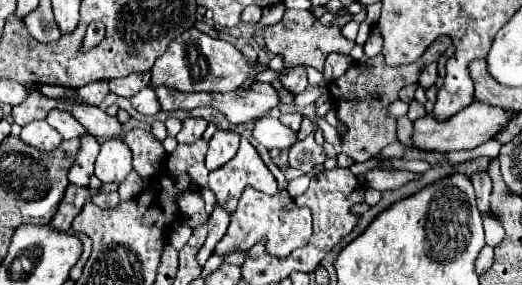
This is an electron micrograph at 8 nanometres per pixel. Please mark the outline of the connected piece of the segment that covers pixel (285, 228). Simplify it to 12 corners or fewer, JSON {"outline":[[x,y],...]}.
{"outline":[[246,189],[216,253],[288,257],[312,235],[308,207],[288,191]]}

